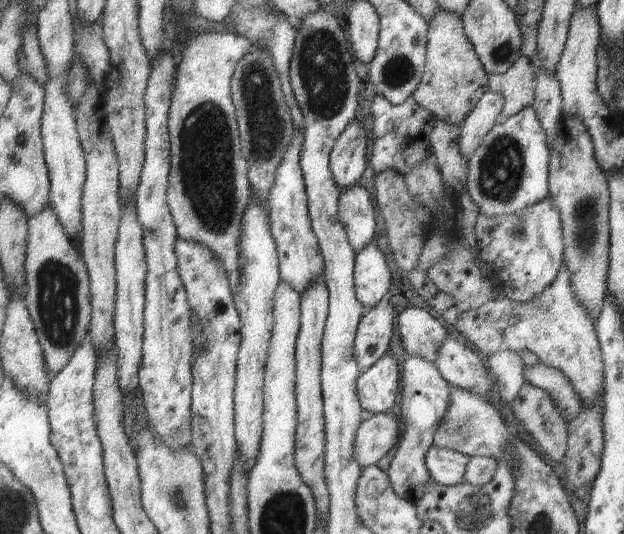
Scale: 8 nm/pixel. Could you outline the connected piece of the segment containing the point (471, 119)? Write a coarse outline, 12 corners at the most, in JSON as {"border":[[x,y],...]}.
{"border":[[487,91],[461,126],[470,159],[502,120],[505,97]]}

